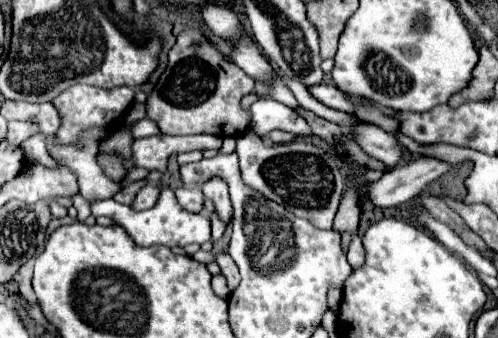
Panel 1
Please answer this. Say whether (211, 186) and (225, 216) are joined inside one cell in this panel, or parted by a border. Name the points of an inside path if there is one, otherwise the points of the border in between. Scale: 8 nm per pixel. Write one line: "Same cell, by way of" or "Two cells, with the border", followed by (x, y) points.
Same cell, by way of (216, 200)

